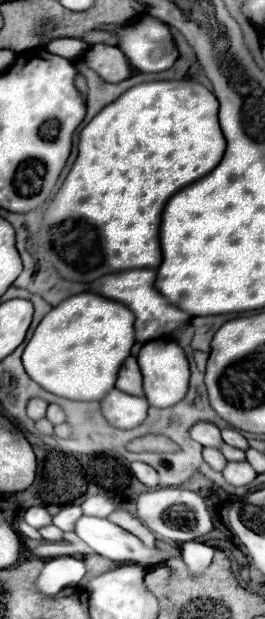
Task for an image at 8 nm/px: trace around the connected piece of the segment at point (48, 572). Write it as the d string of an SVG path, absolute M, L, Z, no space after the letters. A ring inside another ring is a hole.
M72 556L52 558L44 564L36 580L36 590L44 596L56 596L62 588L78 586L84 574L86 574L84 560L72 558Z

